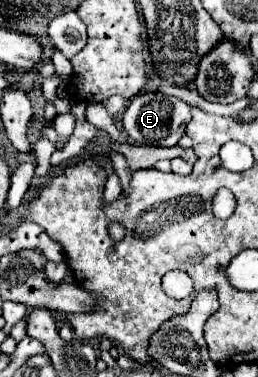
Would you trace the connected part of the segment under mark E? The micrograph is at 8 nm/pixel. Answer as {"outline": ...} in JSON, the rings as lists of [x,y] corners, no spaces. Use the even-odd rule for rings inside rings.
{"outline":[[[143,93],[137,95],[125,115],[123,115],[123,129],[133,139],[135,145],[151,145],[151,147],[175,147],[181,135],[185,133],[185,125],[191,119],[191,109],[185,101],[165,95],[165,93]]]}

